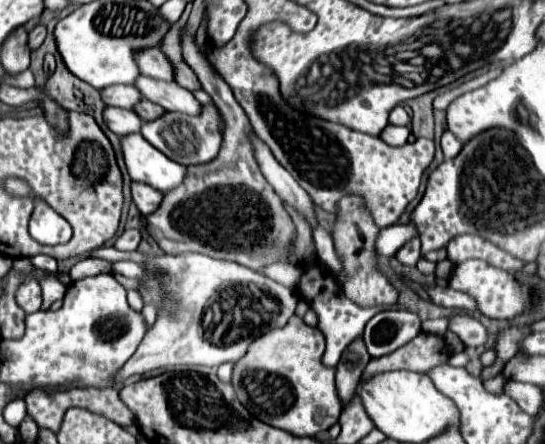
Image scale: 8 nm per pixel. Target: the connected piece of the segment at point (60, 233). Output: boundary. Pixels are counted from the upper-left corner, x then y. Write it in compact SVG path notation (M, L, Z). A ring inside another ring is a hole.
M35 197L34 216L29 221L29 233L44 245L63 245L71 239L71 225L45 203Z

